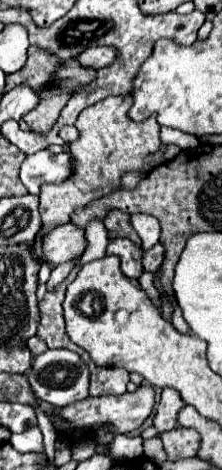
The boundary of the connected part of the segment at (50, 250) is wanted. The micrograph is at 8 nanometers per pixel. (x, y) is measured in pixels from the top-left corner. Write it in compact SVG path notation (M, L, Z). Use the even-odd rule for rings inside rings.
M64 224L54 228L54 232L50 232L50 236L46 236L46 240L42 242L44 256L50 264L62 264L74 260L84 254L86 246L88 242L84 236L84 228L76 224Z

